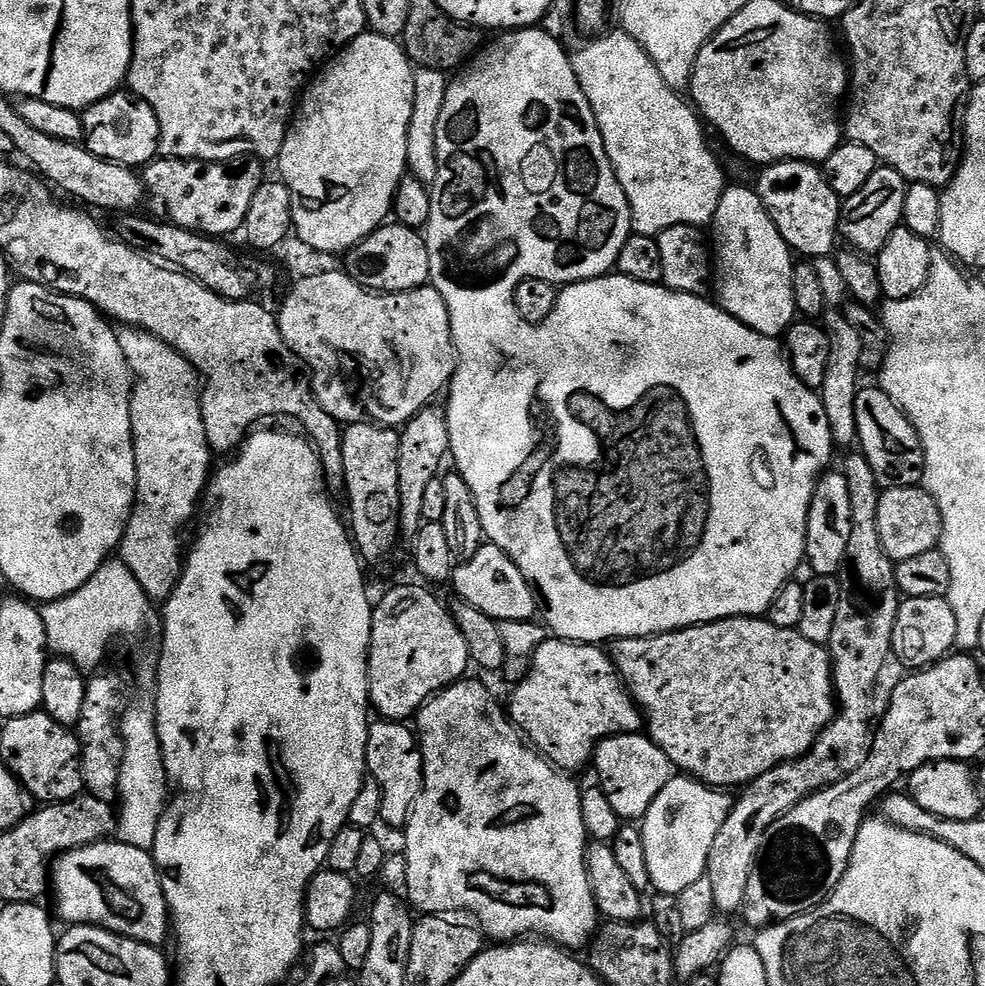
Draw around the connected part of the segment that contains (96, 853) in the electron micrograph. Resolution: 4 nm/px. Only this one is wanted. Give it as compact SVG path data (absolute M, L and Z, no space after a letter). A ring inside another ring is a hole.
M97 842L75 848L55 857L50 864L50 892L56 895L56 910L66 924L93 924L118 936L141 941L152 947L163 947L170 934L170 913L160 881L160 869L147 848L119 842Z

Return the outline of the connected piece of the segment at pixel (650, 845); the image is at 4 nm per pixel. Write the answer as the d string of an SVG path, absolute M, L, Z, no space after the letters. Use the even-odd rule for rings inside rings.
M686 774L673 775L654 798L640 826L646 842L646 864L652 888L657 893L680 895L692 883L705 877L715 835L734 804L731 793L712 789Z

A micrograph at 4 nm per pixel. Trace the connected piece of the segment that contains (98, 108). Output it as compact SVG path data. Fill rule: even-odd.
M117 90L96 104L83 109L84 139L88 151L115 164L136 170L157 159L160 150L160 127L154 110L146 101L128 90Z

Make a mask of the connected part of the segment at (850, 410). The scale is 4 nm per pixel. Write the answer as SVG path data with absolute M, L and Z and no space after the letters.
M827 309L822 317L822 326L831 338L830 366L827 367L823 386L818 390L823 410L826 411L827 421L835 447L853 447L857 443L857 418L854 415L854 402L860 389L858 374L861 375L861 342L855 329L849 325L841 309Z

